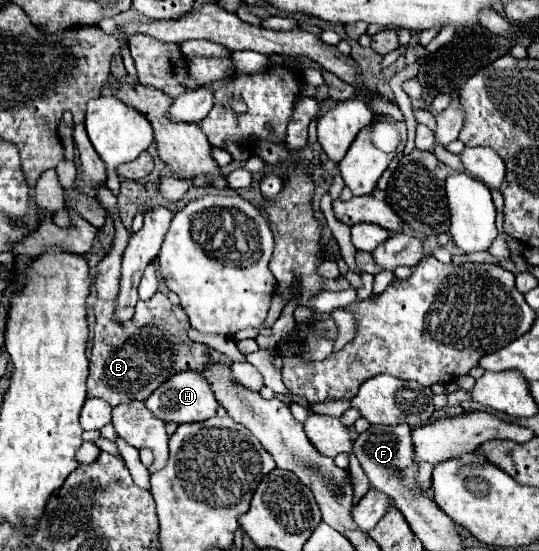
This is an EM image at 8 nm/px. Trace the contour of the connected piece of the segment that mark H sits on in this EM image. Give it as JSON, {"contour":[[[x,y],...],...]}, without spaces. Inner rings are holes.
{"contour":[[[182,372],[182,374],[174,374],[174,378],[164,382],[164,386],[160,386],[160,390],[154,390],[152,396],[146,400],[146,408],[164,422],[192,424],[192,422],[204,422],[204,420],[216,416],[218,402],[212,394],[208,380],[200,372]]]}

